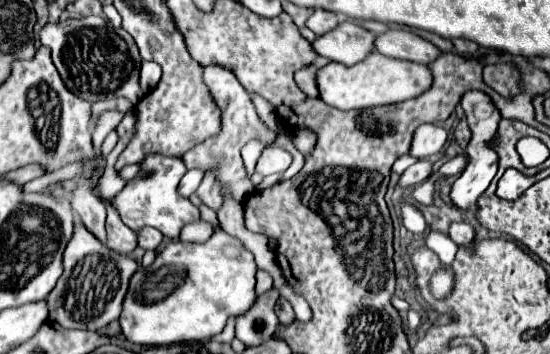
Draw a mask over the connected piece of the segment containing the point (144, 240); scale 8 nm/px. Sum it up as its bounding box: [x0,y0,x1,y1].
[137,226,163,250]

